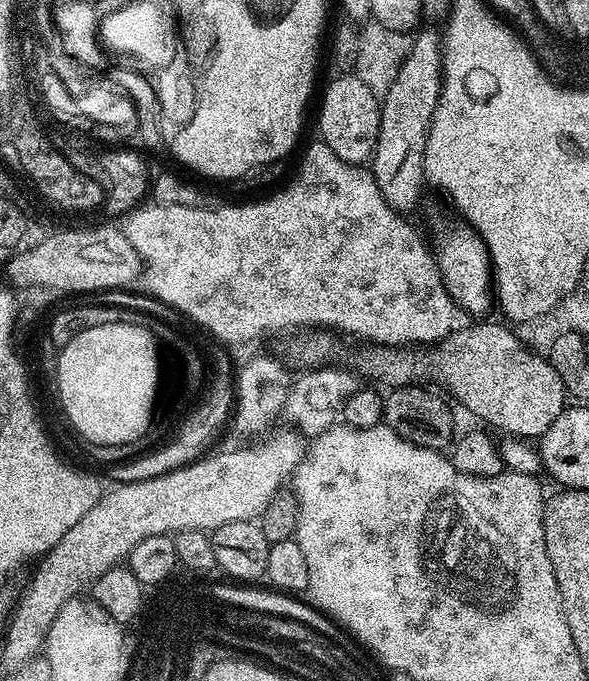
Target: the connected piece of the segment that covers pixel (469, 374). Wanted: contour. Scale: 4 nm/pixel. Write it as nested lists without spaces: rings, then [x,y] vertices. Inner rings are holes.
[[[472,322],[469,328],[457,327],[435,345],[434,350],[361,347],[359,371],[388,384],[389,389],[411,385],[414,380],[412,372],[416,376],[428,376],[433,372],[444,379],[453,398],[461,400],[466,411],[473,412],[482,423],[489,424],[484,426],[508,432],[504,434],[512,438],[539,438],[554,418],[565,410],[566,393],[562,378],[558,378],[548,359],[543,355],[535,356],[511,332],[511,327],[503,323],[484,323],[488,322]],[[412,352],[416,353],[412,356]]]

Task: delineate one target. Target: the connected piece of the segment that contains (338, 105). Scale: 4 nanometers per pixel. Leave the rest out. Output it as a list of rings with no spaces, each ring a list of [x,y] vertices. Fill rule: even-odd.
[[[340,74],[337,80],[325,86],[320,100],[319,139],[346,162],[363,165],[371,161],[378,138],[380,106],[381,101],[355,74]]]

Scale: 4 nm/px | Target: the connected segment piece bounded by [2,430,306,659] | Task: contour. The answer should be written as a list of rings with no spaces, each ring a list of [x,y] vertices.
[[[288,431],[292,432],[276,432],[273,436],[268,434],[259,442],[233,447],[236,448],[233,452],[213,451],[211,454],[201,456],[193,464],[187,464],[178,470],[170,470],[166,474],[158,474],[158,478],[146,478],[142,482],[129,484],[117,483],[109,492],[107,489],[101,495],[100,501],[90,506],[90,510],[82,514],[81,520],[75,526],[70,526],[66,534],[62,534],[62,542],[58,542],[50,551],[45,552],[35,565],[36,573],[29,578],[20,600],[18,596],[15,601],[6,625],[8,633],[2,636],[2,641],[8,646],[8,656],[20,659],[28,656],[33,650],[43,649],[50,626],[64,603],[77,599],[83,593],[80,592],[83,588],[85,591],[99,576],[106,574],[106,570],[117,567],[128,553],[134,550],[134,546],[142,542],[142,538],[172,536],[186,530],[208,532],[228,522],[255,521],[260,517],[266,510],[270,498],[274,498],[274,494],[285,487],[284,479],[287,476],[289,479],[295,473],[306,455],[305,437],[299,431]]]

